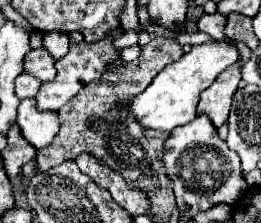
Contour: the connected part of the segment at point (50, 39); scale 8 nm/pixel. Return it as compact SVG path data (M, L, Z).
M49 32L49 34L43 34L43 48L55 58L63 58L69 50L69 36L63 34L63 32Z

